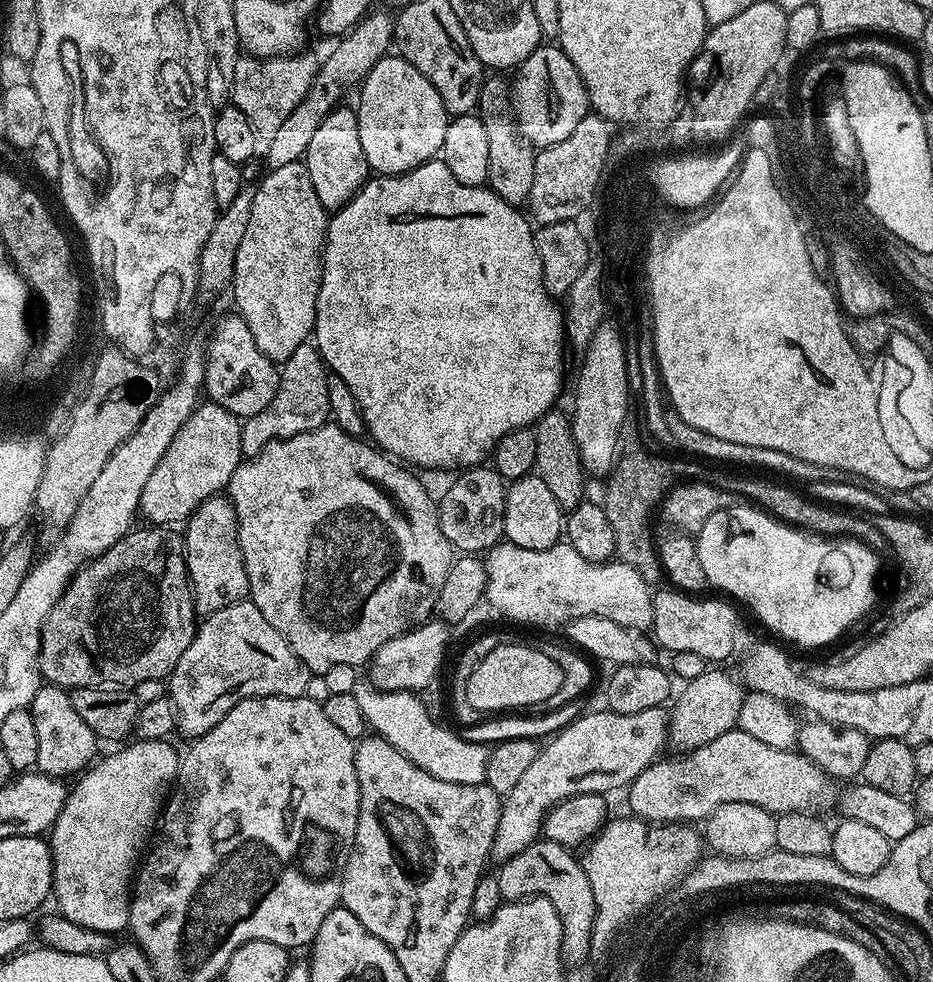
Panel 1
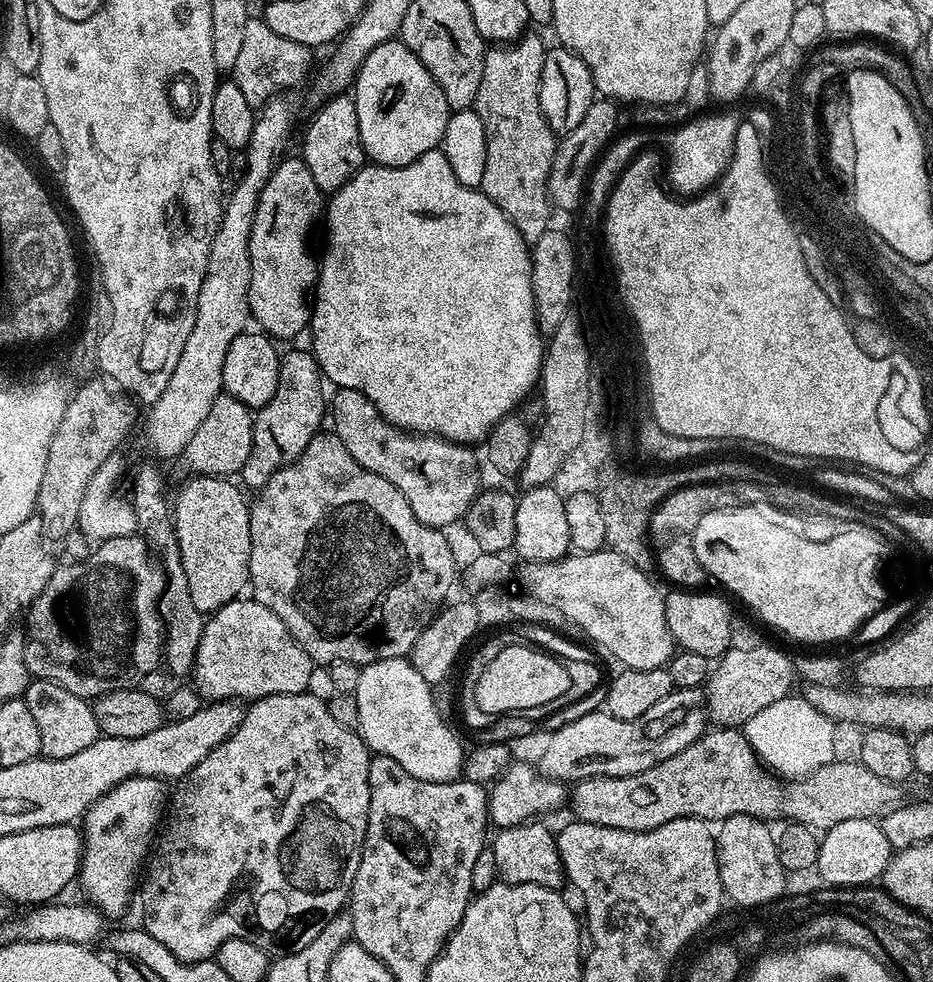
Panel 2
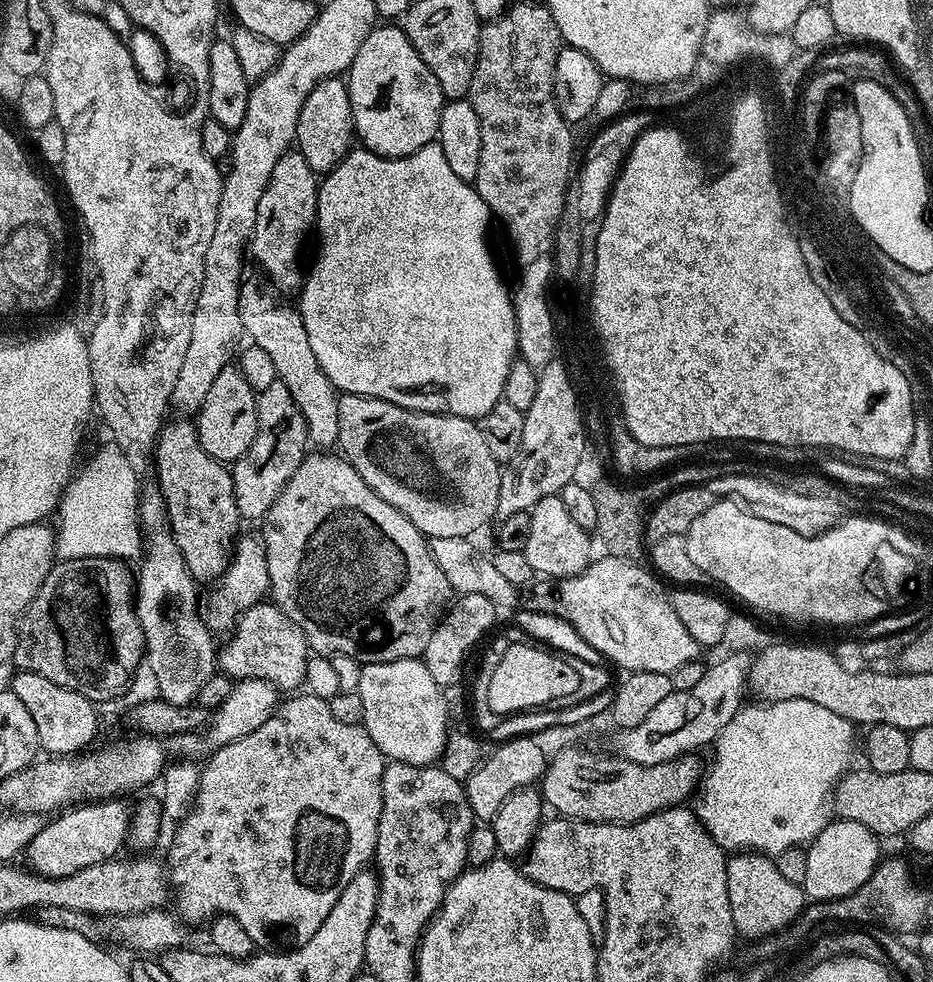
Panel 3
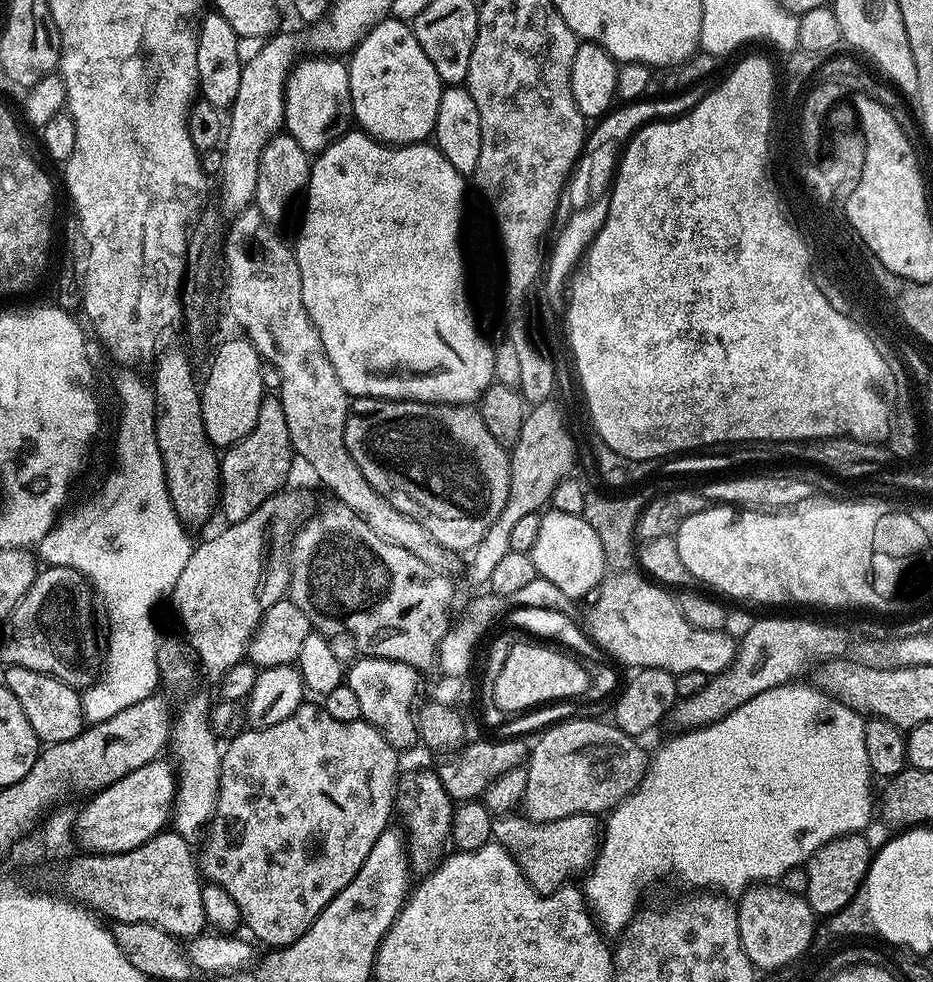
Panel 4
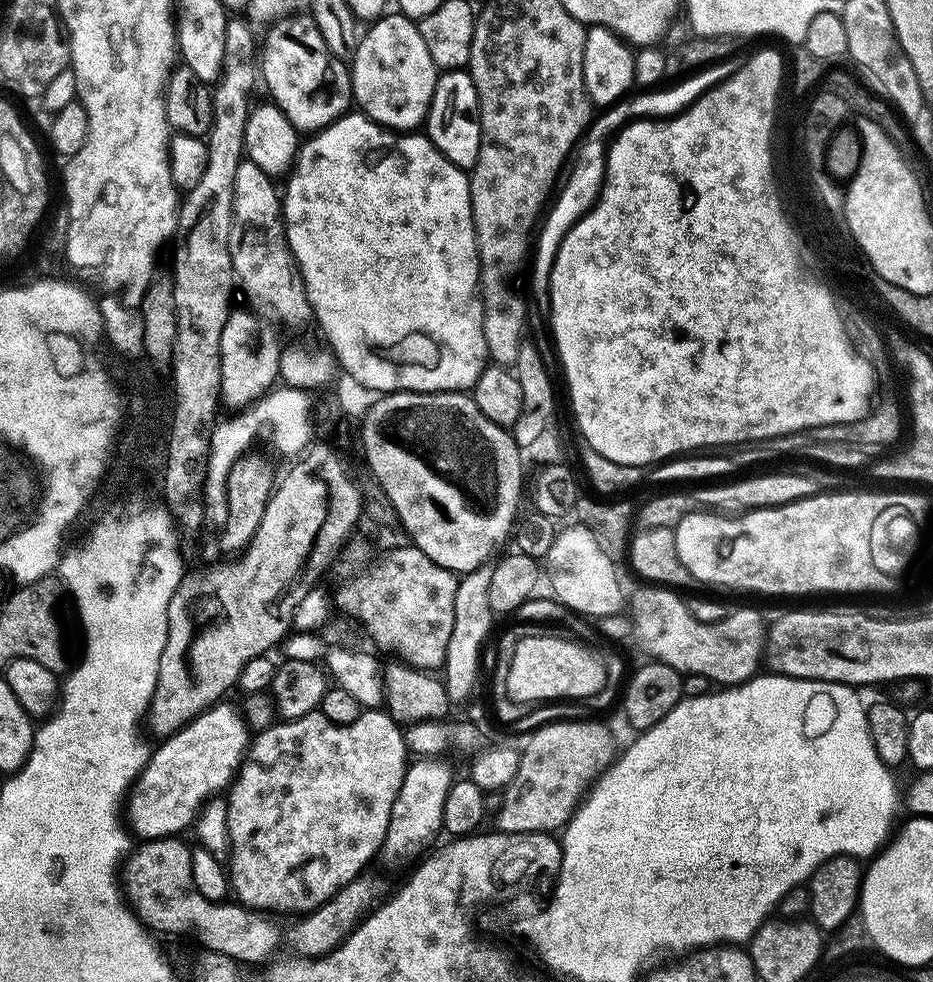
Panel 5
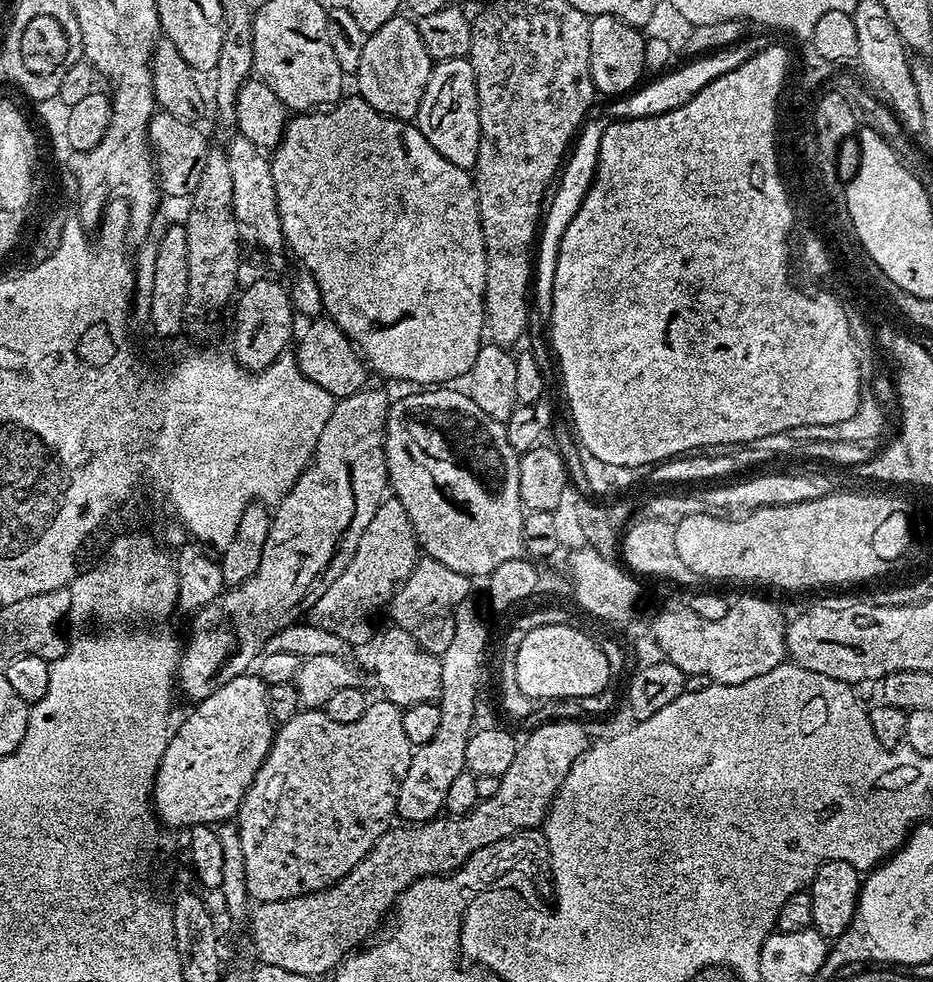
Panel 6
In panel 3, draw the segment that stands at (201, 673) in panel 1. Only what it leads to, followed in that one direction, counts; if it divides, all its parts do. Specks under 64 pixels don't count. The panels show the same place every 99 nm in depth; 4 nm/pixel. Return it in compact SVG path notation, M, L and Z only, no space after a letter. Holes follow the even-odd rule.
M263 600L250 607L237 621L226 646L218 654L219 669L233 680L250 677L270 681L281 691L295 691L305 683L310 649L305 634L276 604Z

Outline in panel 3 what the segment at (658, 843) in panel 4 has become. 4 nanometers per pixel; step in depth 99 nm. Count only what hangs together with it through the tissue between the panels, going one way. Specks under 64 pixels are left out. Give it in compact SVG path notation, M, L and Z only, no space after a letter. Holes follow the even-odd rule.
M774 700L771 702L753 703L752 712L741 710L726 722L726 726L720 731L714 741L716 753L712 756L712 765L707 765L702 776L702 787L699 789L700 801L694 805L694 813L697 819L707 828L714 842L723 850L747 850L749 853L763 853L765 856L774 858L782 854L787 848L799 848L807 845L823 828L828 825L833 815L833 800L837 784L849 771L848 755L852 752L852 732L854 725L846 718L834 714L834 710L826 710L826 706L818 706L818 702L809 700Z

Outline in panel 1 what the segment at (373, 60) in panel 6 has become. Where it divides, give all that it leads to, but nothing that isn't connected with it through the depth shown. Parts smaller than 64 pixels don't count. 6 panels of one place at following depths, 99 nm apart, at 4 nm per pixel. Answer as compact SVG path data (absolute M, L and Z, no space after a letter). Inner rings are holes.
M399 54L384 55L366 74L358 92L360 105L354 108L358 118L358 138L362 141L362 154L366 154L366 162L373 173L397 176L440 156L450 117L446 106L442 106L442 98L438 98L438 90L434 90L434 86L430 86L430 82L426 82L426 78L422 78L414 66L410 66L410 62L403 60Z

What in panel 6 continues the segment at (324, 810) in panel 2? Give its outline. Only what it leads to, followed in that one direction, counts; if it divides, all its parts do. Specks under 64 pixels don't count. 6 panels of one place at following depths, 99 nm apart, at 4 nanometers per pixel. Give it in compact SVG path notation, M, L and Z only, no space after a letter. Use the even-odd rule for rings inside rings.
M376 698L369 703L366 714L362 714L358 722L334 722L334 718L330 718L322 710L301 710L294 718L275 729L272 749L268 751L268 757L262 762L254 782L248 787L234 820L236 827L240 829L242 858L246 862L246 890L253 901L265 904L321 892L324 888L337 884L343 876L350 874L350 870L354 870L354 866L358 866L358 862L362 862L362 858L366 858L366 854L376 845L380 835L388 831L393 823L398 790L402 786L402 778L406 778L406 770L410 770L414 746L406 736L406 730L402 728L403 717L403 711L395 708L389 700Z

